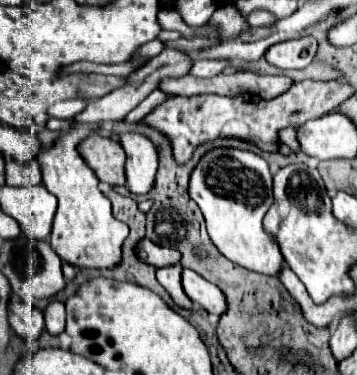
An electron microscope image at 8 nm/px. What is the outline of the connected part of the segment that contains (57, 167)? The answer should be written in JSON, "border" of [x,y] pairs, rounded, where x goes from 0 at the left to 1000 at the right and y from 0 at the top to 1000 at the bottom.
{"border":[[[210,323],[204,333],[204,344],[182,349],[171,371],[160,371],[143,392],[120,397],[109,413],[120,493],[165,536],[137,648],[148,669],[171,685],[171,696],[204,712],[317,717],[333,707],[339,653],[361,627],[361,605],[311,573],[311,541],[272,499],[277,477],[216,408],[216,387],[227,381],[227,371],[266,355],[266,344],[277,344],[283,333],[232,333]]]}

